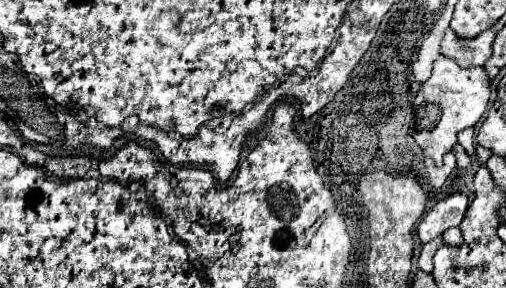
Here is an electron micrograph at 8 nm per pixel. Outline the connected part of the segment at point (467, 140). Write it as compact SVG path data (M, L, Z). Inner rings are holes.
M467 128L461 131L461 135L459 135L459 143L461 143L461 147L467 151L468 155L476 156L474 146L474 128Z

